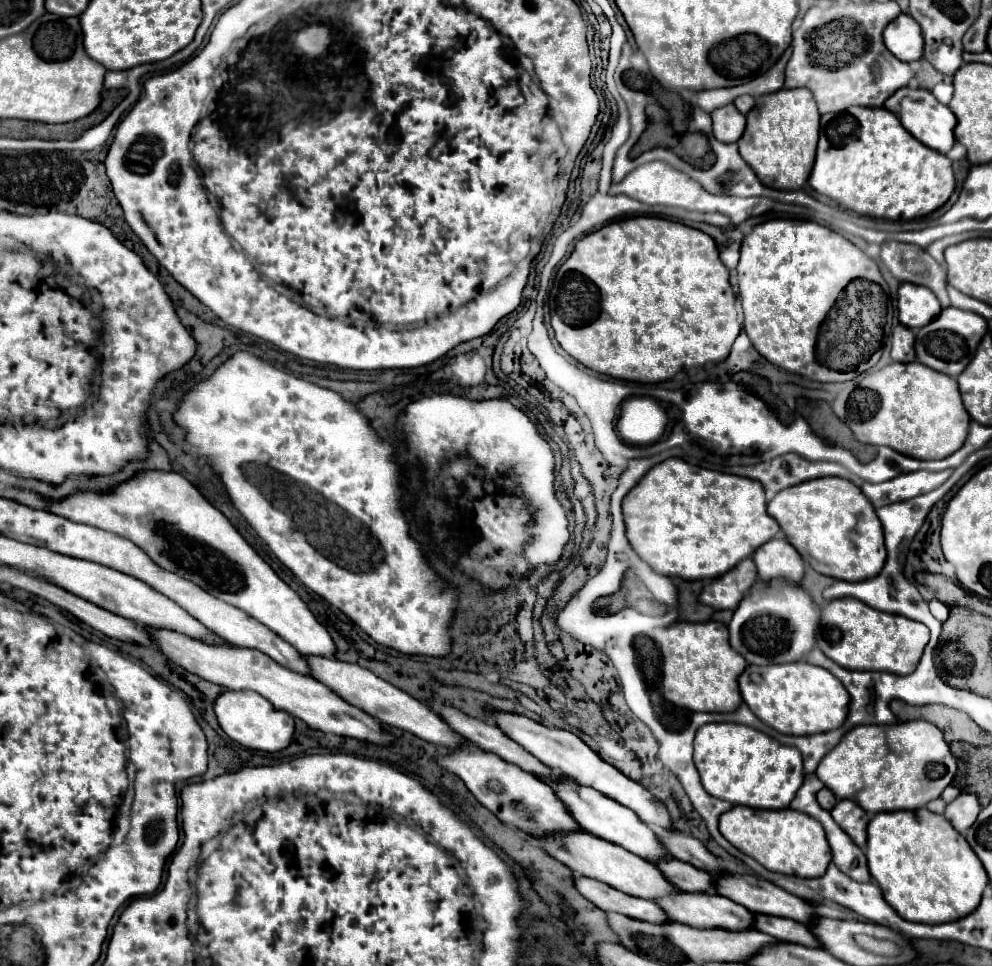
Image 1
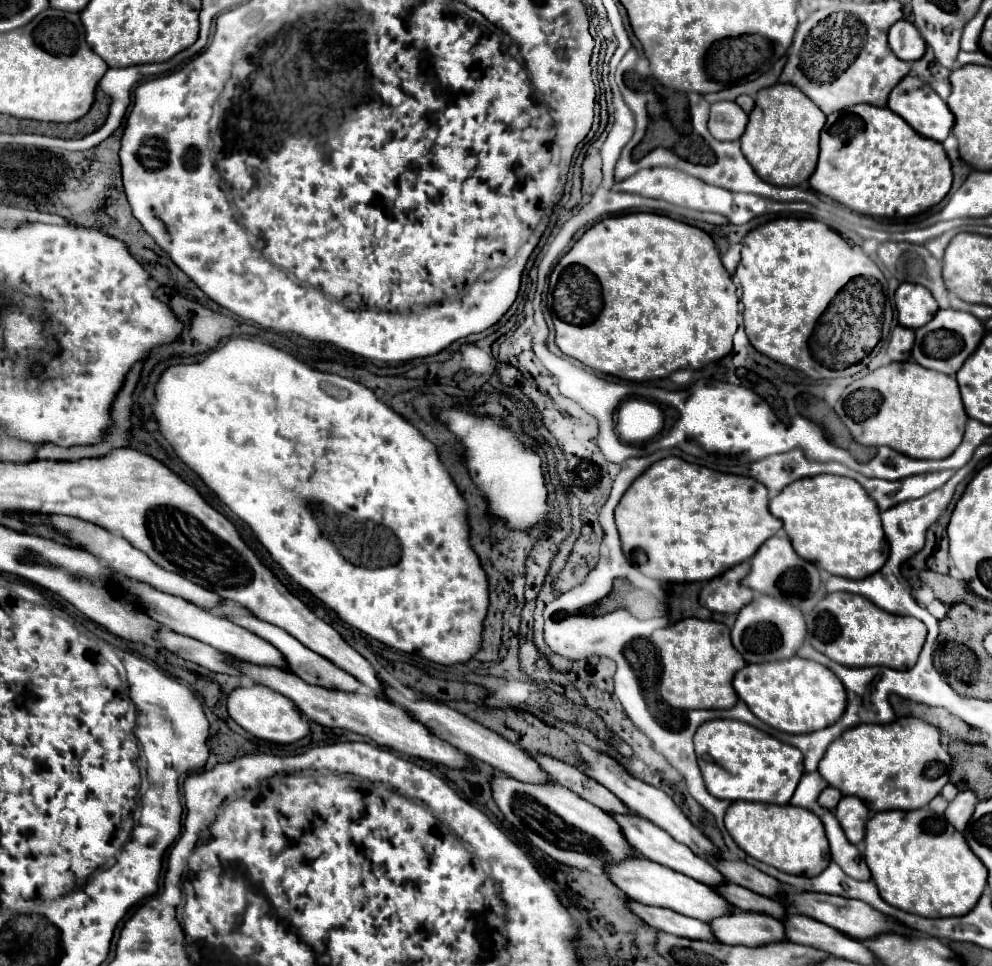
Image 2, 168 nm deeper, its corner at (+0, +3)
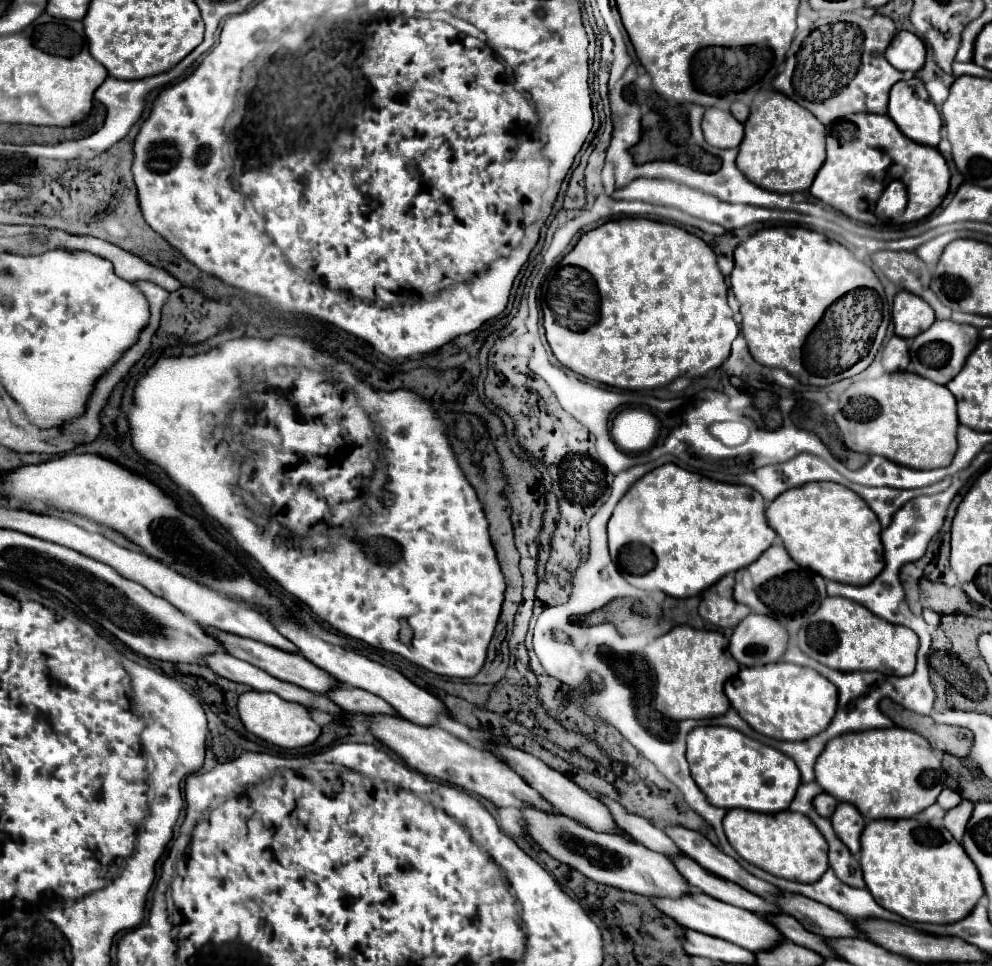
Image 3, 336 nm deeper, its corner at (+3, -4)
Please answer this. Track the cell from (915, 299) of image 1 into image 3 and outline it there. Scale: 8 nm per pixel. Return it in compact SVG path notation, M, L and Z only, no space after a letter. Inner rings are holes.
M899 292L895 296L891 314L895 334L901 338L913 338L935 322L933 308L911 292Z

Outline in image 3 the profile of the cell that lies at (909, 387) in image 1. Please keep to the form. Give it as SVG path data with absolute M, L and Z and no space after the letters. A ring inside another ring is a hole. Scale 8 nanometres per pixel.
M893 372L883 374L875 380L859 380L853 382L839 398L839 410L833 416L841 434L845 436L845 446L853 452L863 454L879 454L891 462L917 470L933 470L941 466L949 466L955 450L957 450L957 404L955 396L947 390L947 386L933 384L923 376L913 372Z

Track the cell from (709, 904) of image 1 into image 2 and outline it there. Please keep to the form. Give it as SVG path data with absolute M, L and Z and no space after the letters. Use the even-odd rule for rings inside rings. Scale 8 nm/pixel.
M732 909L728 915L708 921L714 937L730 945L764 945L764 941L784 941L782 921L754 911Z

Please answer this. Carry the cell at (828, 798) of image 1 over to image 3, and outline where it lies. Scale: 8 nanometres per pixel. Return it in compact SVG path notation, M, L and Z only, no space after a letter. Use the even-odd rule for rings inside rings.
M821 792L821 794L813 800L813 806L815 806L815 810L817 810L817 814L819 814L819 816L829 818L829 816L833 814L833 810L837 808L837 800L835 800L831 794Z

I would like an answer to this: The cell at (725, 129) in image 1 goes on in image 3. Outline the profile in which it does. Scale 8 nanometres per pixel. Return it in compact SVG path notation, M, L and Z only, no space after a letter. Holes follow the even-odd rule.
M707 108L703 118L705 140L715 148L737 148L743 140L743 124L729 110Z

